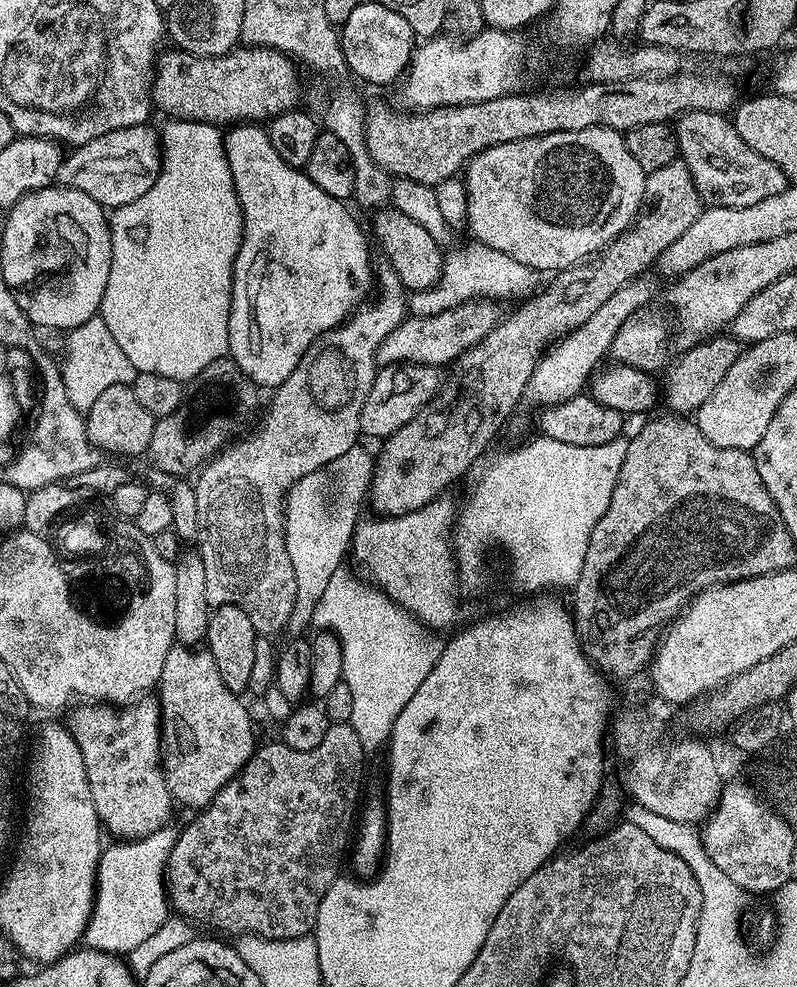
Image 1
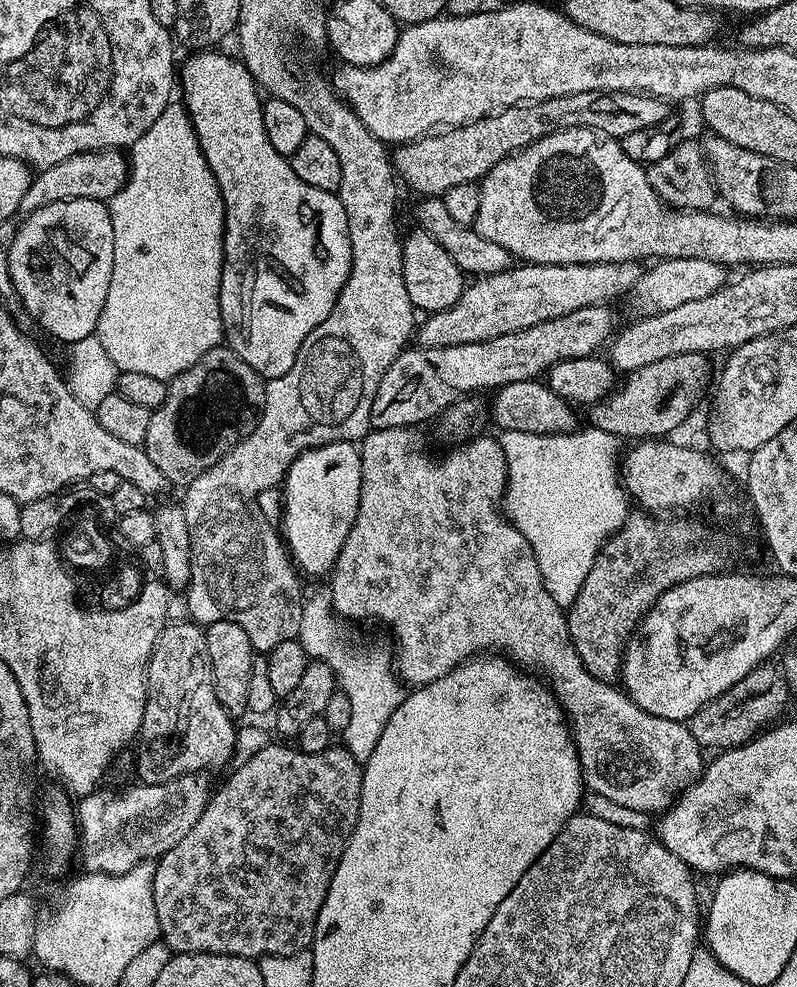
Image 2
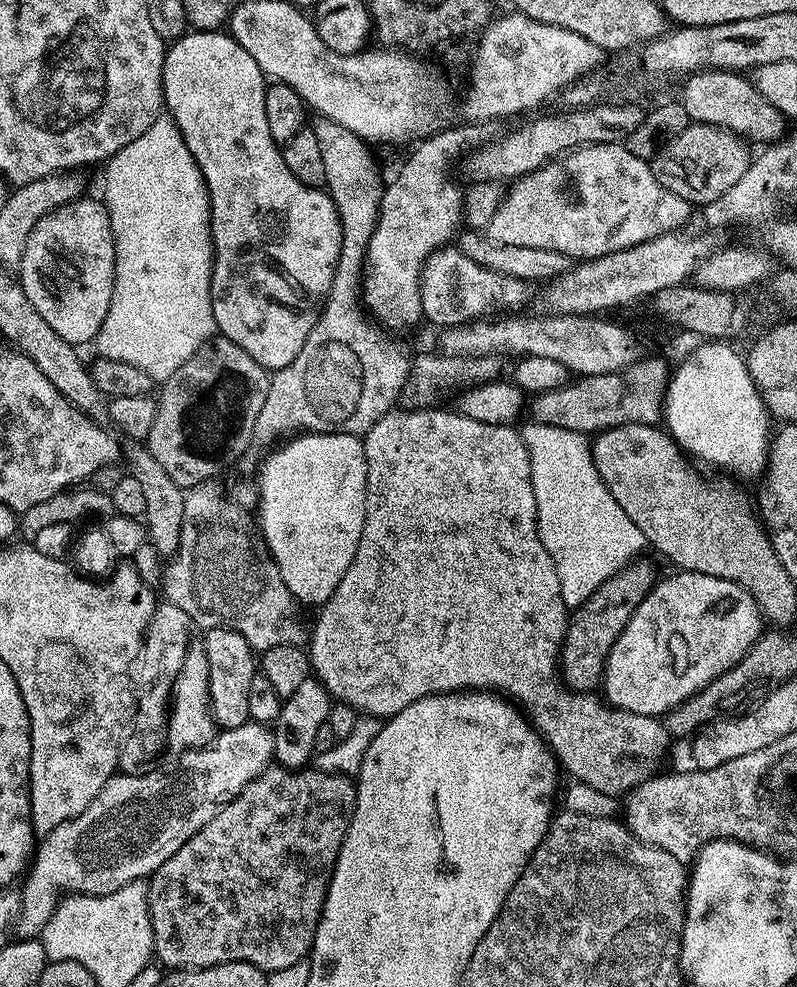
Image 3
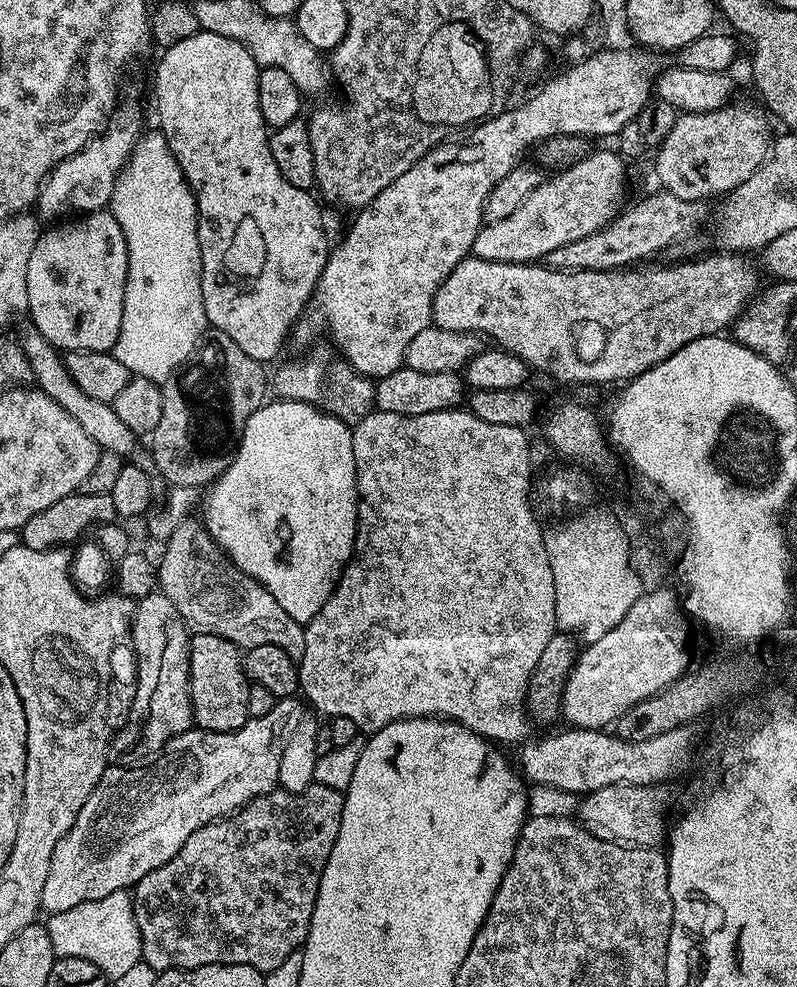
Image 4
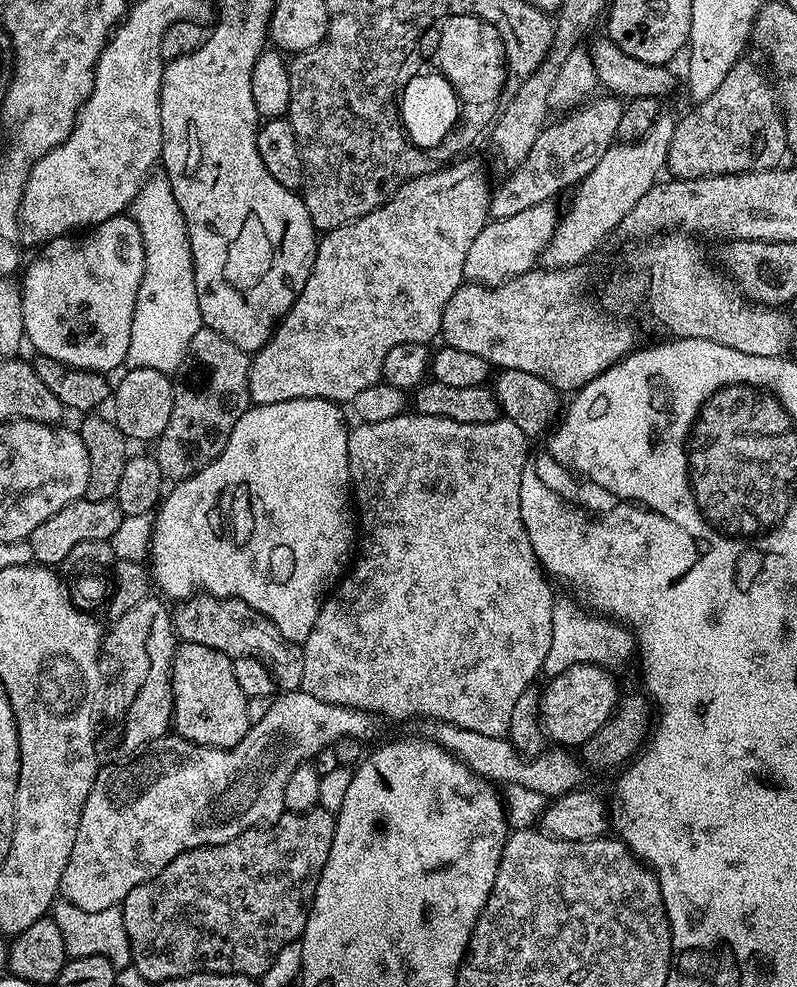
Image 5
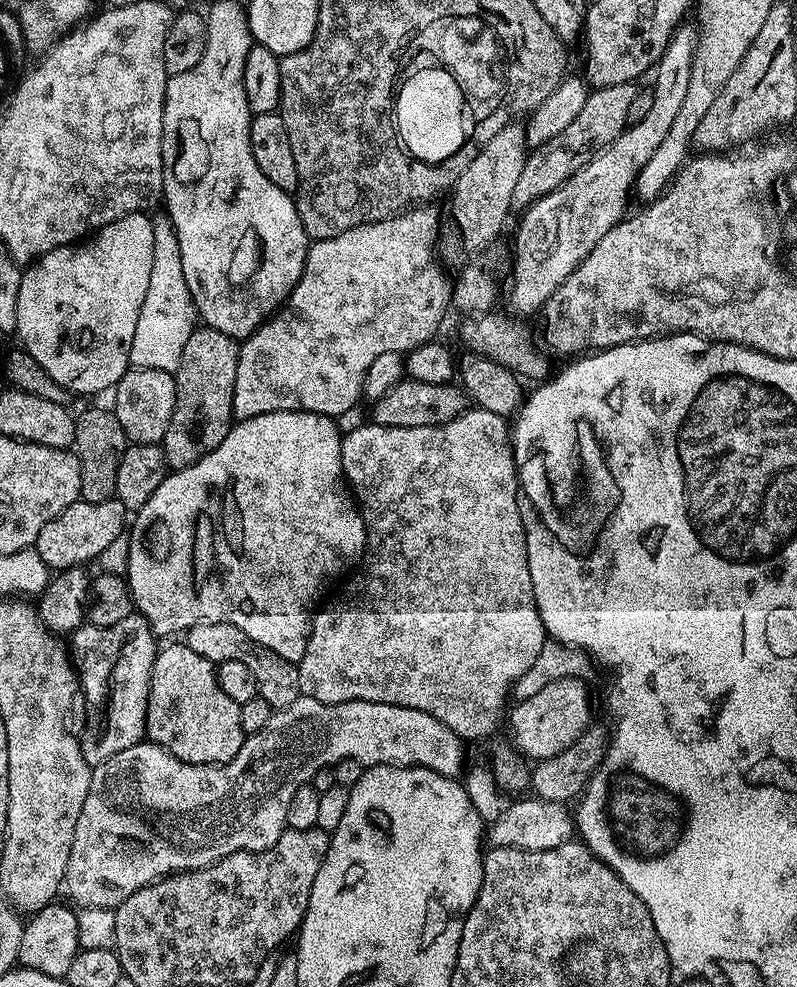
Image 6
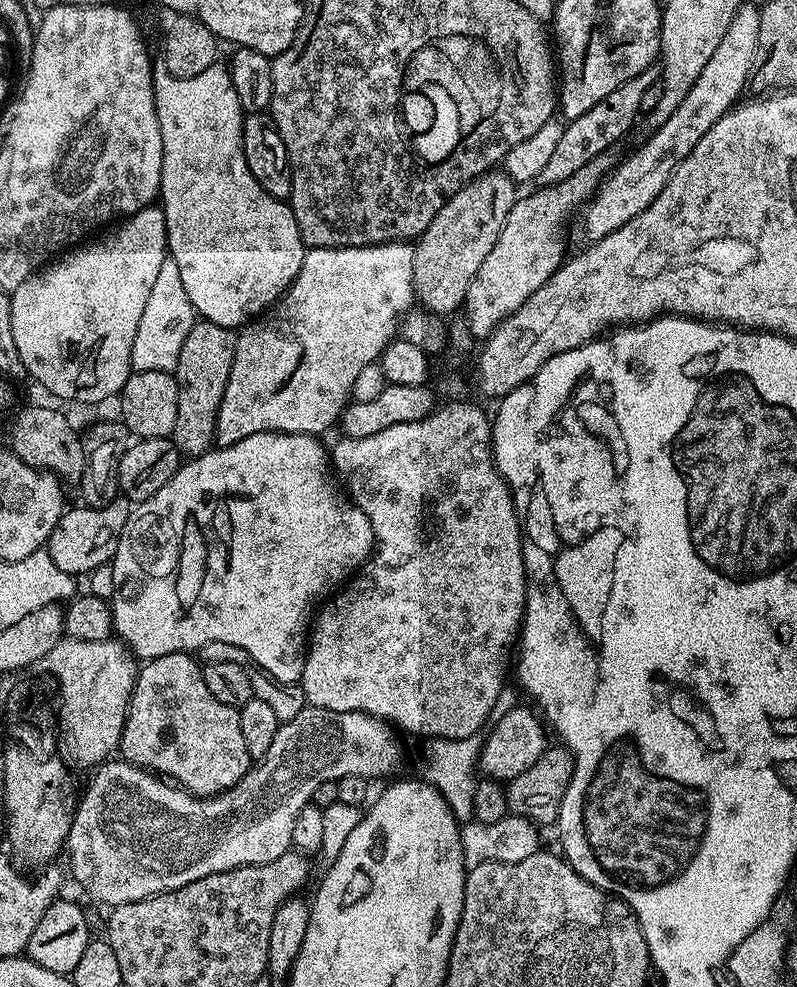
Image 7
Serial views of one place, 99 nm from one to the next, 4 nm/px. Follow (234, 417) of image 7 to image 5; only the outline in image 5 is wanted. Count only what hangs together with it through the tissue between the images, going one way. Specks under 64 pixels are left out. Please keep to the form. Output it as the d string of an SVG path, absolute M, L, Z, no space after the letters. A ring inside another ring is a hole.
M468 158L457 159L449 165L439 168L436 172L422 174L418 178L407 180L386 203L378 206L370 214L352 220L349 224L331 228L329 232L323 233L319 237L314 266L310 270L310 278L306 278L306 286L302 286L302 294L298 294L294 306L290 306L290 310L272 329L272 337L251 357L248 366L248 399L253 405L290 402L294 398L322 398L337 402L351 402L368 386L381 383L386 354L390 350L394 350L394 346L402 346L406 342L428 344L432 342L432 339L437 339L440 336L442 314L446 310L450 298L454 298L460 285L465 283L466 253L470 251L474 238L478 238L478 234L482 234L482 230L490 222L488 215L488 207L492 201L490 184L488 188L488 180L484 177L484 172L480 169L478 161L464 159Z

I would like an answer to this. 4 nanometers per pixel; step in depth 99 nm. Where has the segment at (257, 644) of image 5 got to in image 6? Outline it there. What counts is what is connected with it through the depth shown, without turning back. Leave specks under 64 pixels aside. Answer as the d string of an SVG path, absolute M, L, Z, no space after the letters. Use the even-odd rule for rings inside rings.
M195 624L187 631L186 642L190 646L190 650L202 654L202 658L206 658L214 665L230 662L231 660L234 662L246 662L246 666L250 666L250 674L254 674L258 695L263 700L268 700L273 710L290 706L302 695L299 667L286 662L282 658L278 658L270 650L260 648L249 636L242 634L242 630L238 630L238 626L230 626L229 624Z

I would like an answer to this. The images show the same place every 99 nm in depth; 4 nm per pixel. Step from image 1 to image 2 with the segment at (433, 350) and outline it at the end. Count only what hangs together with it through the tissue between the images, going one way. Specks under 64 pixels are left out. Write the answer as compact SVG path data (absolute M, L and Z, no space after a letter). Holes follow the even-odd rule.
M635 260L622 262L606 262L605 264L529 264L521 263L502 273L481 275L473 279L465 287L458 302L452 308L442 312L433 312L428 320L419 325L418 340L423 347L462 346L464 343L486 342L498 338L499 335L510 334L518 330L526 330L535 324L546 322L550 318L562 318L574 310L582 310L586 306L608 304L615 296L631 293L632 288L641 276L642 268Z

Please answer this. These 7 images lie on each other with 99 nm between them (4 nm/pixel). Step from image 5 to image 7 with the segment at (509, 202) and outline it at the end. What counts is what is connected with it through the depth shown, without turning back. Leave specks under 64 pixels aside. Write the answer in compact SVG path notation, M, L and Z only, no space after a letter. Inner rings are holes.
M656 66L642 70L642 74L630 78L630 82L622 82L622 86L618 86L618 90L614 90L614 94L610 94L605 100L598 102L598 106L586 110L586 114L582 114L578 118L567 121L554 154L547 160L546 166L539 174L539 183L547 186L562 182L566 178L570 178L570 174L578 174L578 170L582 170L582 166L586 166L586 162L605 155L609 151L608 147L626 135L628 127L641 115L639 106L645 91L659 81L661 76L661 69Z

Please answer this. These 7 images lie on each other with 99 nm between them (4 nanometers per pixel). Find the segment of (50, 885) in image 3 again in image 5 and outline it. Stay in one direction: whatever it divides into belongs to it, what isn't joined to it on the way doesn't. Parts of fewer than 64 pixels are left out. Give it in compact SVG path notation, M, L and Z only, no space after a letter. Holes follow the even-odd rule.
M302 690L284 692L272 700L270 710L266 710L266 718L262 718L262 722L251 725L246 738L242 738L242 742L238 742L238 746L233 748L207 748L201 744L191 744L188 740L182 739L181 736L169 734L167 736L159 736L157 740L153 740L151 744L147 745L146 750L141 751L139 755L132 758L137 758L137 760L132 760L129 764L108 764L105 768L103 765L97 771L94 778L94 786L90 786L90 794L86 798L86 806L82 810L82 818L78 822L78 838L74 838L74 850L70 850L70 862L66 862L66 870L62 874L59 895L67 903L78 906L78 910L93 912L94 910L115 908L123 905L126 894L130 894L130 890L134 890L134 886L154 878L166 865L174 862L174 858L178 858L178 854L188 852L192 848L205 848L215 844L225 844L234 838L238 838L238 834L259 829L261 825L271 826L275 824L286 812L284 795L286 794L286 782L289 781L290 774L294 774L294 770L298 766L315 761L317 754L323 748L332 747L342 738L349 736L361 742L367 741L367 736L372 736L376 732L375 723L377 724L377 721L370 712L363 712L357 708L338 706L337 704L327 704L310 694L306 694Z

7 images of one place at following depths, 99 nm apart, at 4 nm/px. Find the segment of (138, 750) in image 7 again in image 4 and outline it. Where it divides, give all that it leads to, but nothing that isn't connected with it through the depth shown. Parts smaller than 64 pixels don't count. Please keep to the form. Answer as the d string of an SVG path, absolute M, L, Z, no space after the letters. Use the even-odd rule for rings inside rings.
M195 634L188 641L188 689L192 695L192 719L197 729L206 732L233 732L242 727L250 717L246 706L246 694L250 681L244 672L241 649L234 642L218 634Z

